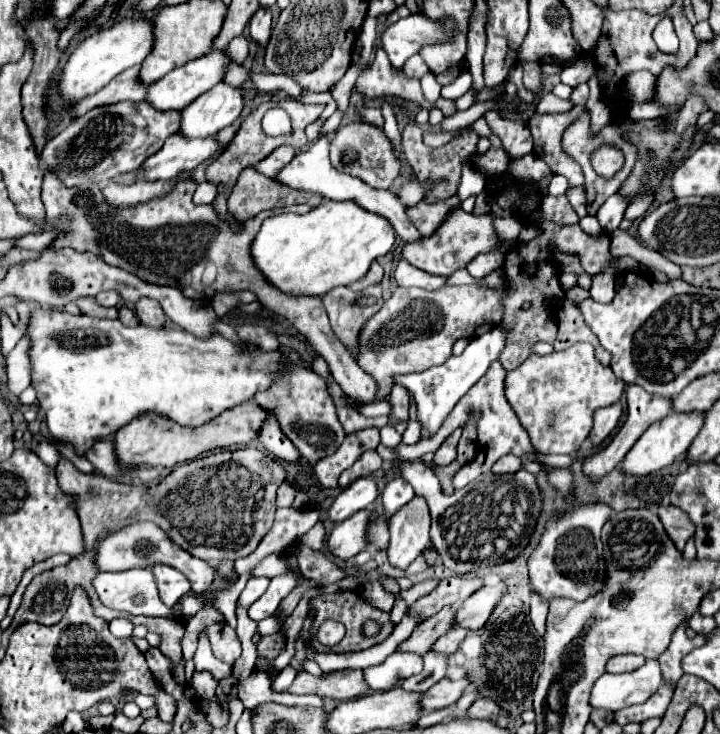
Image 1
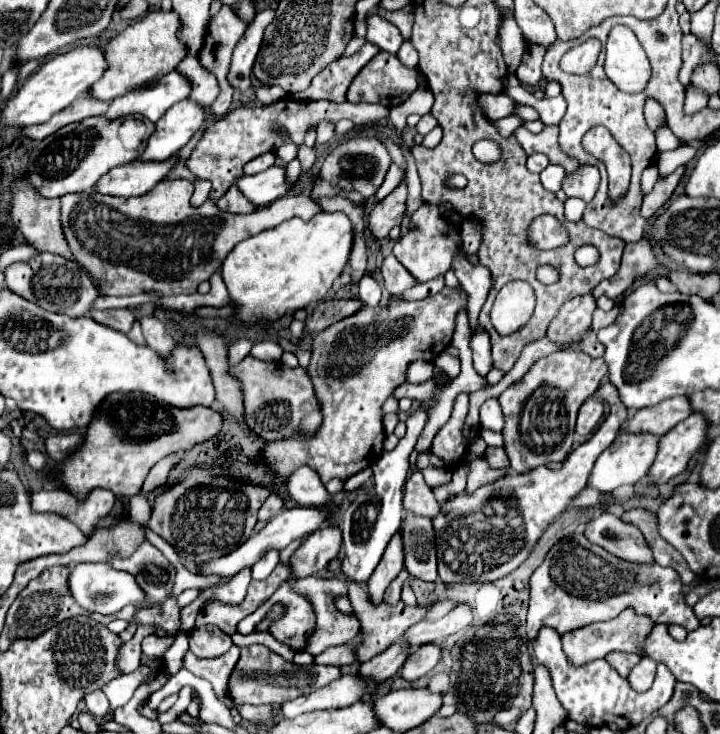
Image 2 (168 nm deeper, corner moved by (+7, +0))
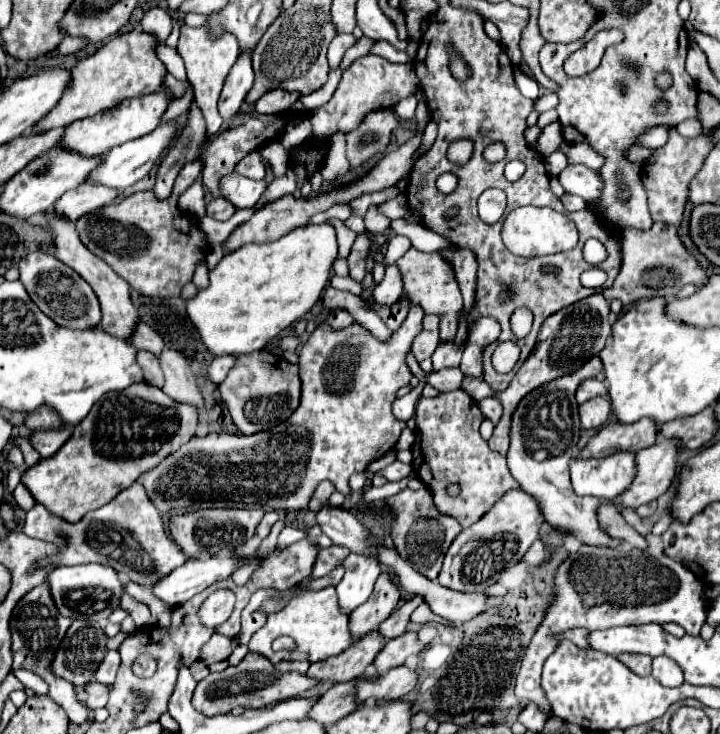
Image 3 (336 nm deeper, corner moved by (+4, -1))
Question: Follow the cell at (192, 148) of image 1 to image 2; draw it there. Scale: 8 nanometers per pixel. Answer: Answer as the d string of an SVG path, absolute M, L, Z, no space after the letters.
M168 158L164 162L128 162L124 166L116 166L100 178L94 192L120 198L142 196L170 172L174 162L176 158Z

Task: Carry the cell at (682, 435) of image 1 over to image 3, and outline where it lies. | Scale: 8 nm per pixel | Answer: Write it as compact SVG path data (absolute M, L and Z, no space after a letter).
M613 453L603 459L581 459L569 461L571 483L577 495L591 495L603 501L611 501L627 491L637 475L635 453Z

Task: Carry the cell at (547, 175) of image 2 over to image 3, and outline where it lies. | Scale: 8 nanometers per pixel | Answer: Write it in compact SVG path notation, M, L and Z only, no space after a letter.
M555 151L549 157L545 157L545 167L547 167L549 177L557 177L565 165L567 165L567 159L563 157L563 153Z

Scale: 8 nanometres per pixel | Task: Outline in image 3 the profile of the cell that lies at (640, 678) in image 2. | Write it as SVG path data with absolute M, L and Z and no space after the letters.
M655 657L651 675L653 679L657 679L661 685L667 685L667 687L679 687L685 683L683 671L669 657Z

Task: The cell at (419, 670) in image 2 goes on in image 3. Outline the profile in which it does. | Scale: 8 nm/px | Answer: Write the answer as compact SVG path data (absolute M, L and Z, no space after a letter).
M401 665L401 667L391 669L385 675L381 675L375 683L369 683L369 681L357 683L357 697L361 701L383 699L383 697L399 699L399 697L405 697L409 691L413 691L417 681L419 681L417 671Z

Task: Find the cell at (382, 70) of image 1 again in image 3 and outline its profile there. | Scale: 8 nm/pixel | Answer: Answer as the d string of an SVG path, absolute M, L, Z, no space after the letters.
M377 55L361 57L359 61L355 61L351 67L347 67L343 71L343 77L341 77L331 101L325 103L323 107L309 111L313 135L333 135L337 131L341 131L341 133L351 131L361 125L363 115L377 111L377 109L391 109L401 99L405 99L417 91L419 91L419 79L417 79L411 63L395 65Z

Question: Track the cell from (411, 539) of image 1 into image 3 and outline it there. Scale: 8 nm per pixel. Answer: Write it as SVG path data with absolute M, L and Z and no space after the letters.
M381 573L371 597L351 613L349 625L351 625L353 637L359 639L367 631L377 629L381 621L385 621L391 615L397 603L399 603L399 587L395 579L391 577L391 573Z

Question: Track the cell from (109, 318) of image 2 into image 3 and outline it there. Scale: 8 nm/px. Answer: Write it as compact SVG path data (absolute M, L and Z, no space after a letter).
M139 321L129 337L131 345L135 345L137 349L147 349L147 351L153 351L155 355L159 355L159 351L163 349L163 339L159 337L157 331L153 331L147 323Z

